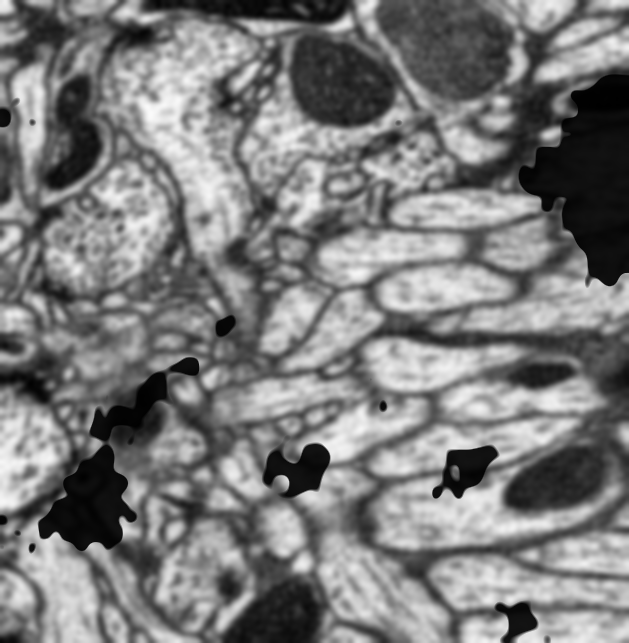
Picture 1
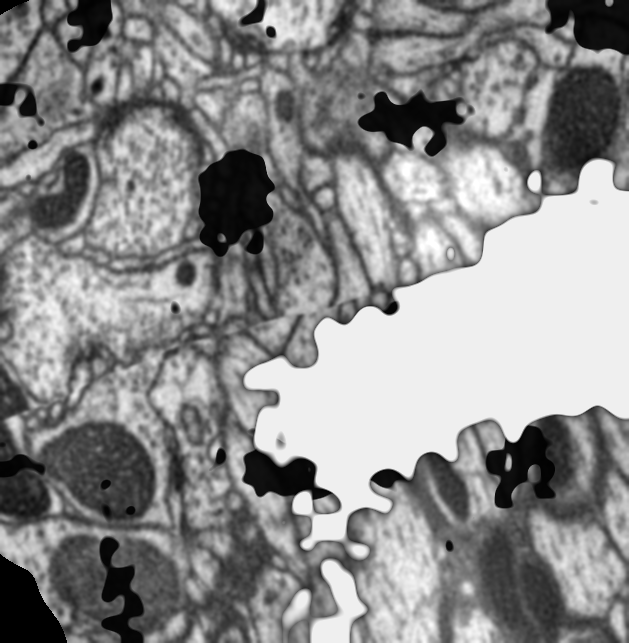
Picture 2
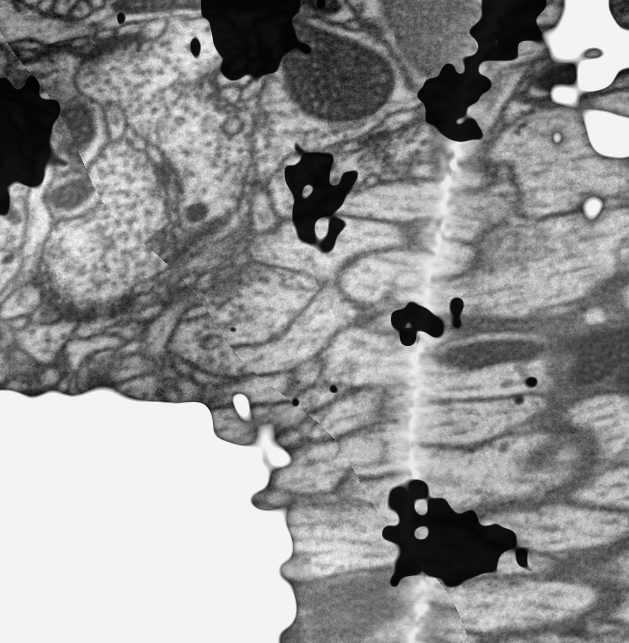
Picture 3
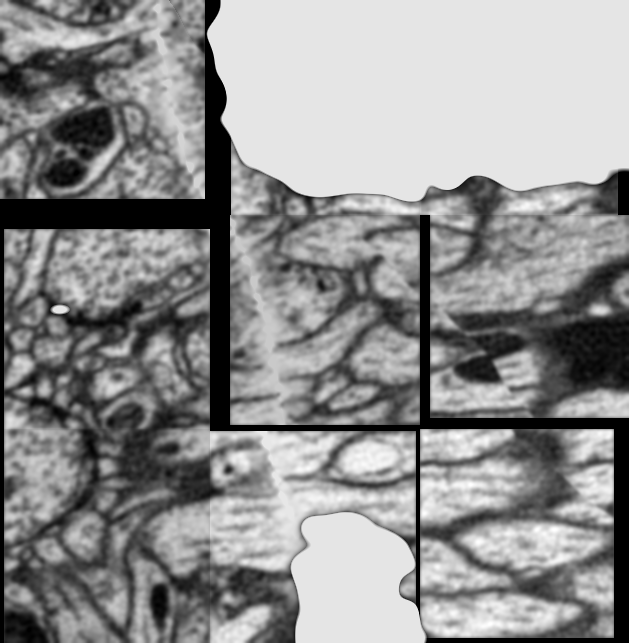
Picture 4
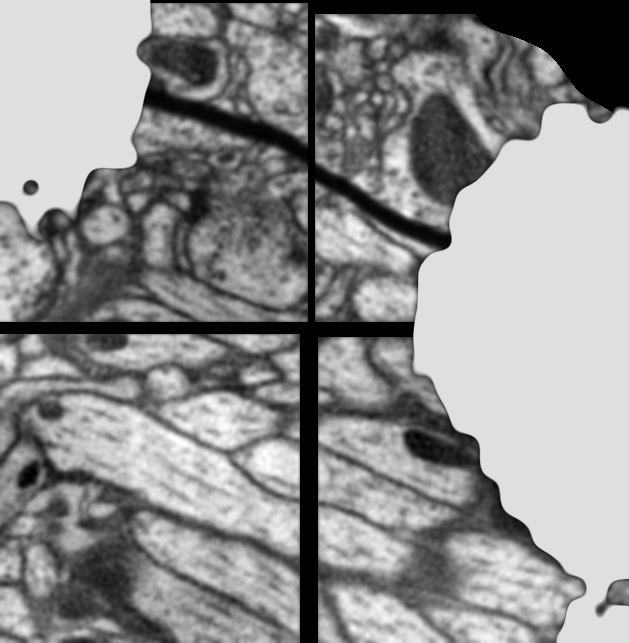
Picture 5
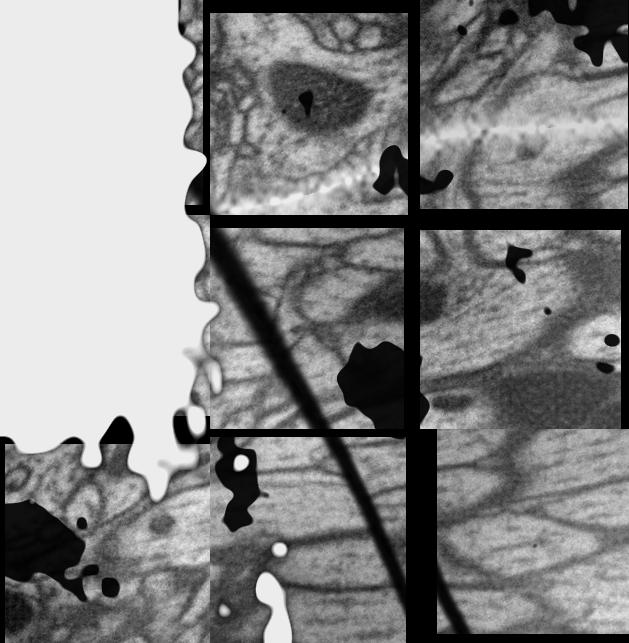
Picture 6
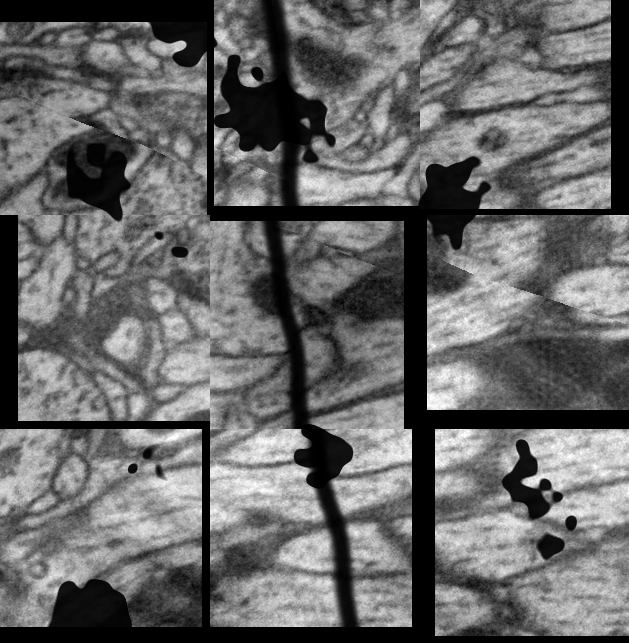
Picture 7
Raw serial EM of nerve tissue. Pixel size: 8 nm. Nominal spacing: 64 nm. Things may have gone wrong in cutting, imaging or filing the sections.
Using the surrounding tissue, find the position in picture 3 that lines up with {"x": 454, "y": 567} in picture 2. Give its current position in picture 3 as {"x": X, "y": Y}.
{"x": 593, "y": 315}

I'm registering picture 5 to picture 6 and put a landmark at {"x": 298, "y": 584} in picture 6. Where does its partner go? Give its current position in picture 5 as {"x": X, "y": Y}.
{"x": 145, "y": 546}

